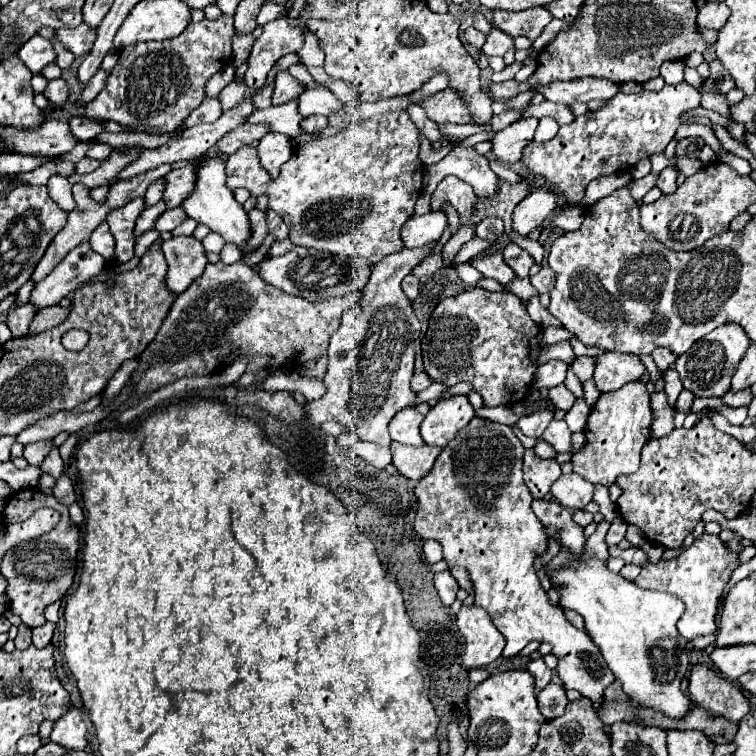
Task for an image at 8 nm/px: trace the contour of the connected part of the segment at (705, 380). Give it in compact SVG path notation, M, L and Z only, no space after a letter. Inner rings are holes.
M734 322L718 326L716 330L700 338L700 342L696 342L696 346L692 346L686 354L678 356L676 370L684 382L684 388L694 392L698 398L702 396L718 398L726 394L730 390L730 378L736 372L736 366L740 358L744 358L750 344L752 342L748 342L748 336L744 334L744 330L740 330L740 326L736 326Z

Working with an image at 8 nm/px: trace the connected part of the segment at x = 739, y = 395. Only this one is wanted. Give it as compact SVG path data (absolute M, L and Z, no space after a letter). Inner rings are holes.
M728 392L726 396L722 396L720 400L730 407L743 407L750 404L750 400L753 399L751 392Z

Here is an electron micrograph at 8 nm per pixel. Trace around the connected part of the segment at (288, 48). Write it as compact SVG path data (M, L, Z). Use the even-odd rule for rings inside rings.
M276 18L264 24L262 36L254 42L252 54L248 58L248 70L244 80L250 88L260 88L266 82L270 68L284 54L298 52L304 44L304 36L300 28L288 24L288 18Z

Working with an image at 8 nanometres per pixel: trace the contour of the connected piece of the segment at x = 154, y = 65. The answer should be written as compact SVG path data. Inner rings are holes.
M222 14L216 20L204 18L202 22L192 22L178 38L162 42L136 42L120 50L118 64L112 68L106 86L102 92L86 104L86 114L90 118L106 118L130 126L134 132L172 132L176 130L186 116L200 106L204 98L204 84L212 74L222 70L232 54L232 36L234 36L234 18Z

